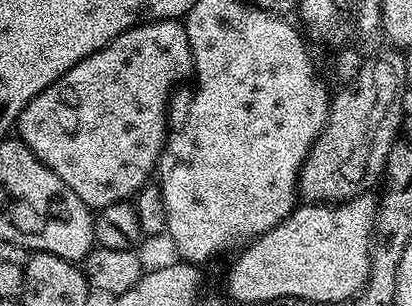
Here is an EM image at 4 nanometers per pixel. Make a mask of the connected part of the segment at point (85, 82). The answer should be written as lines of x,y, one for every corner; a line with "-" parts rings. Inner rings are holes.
166,18
160,22
144,22
134,26
131,30
127,30
121,36
117,36
105,48
93,52
88,58
81,60
73,68
69,68
69,72
65,72
56,82
49,84
49,88
42,90
36,98
29,100
27,107
19,113
17,136
27,145
29,152
33,152
33,156
37,156
37,160
41,160
41,164
45,164
45,168
57,172
57,176
61,176
61,180
65,180
65,184
69,184
69,188
73,188
73,192
77,192
77,196
81,196
81,200
86,206
91,207
92,211
98,212
109,204
134,199
139,189
152,181
159,164
159,153
162,152
163,144
169,137
167,101
171,98
171,89
182,78
190,79
194,68
193,56
189,48
189,36
182,21

